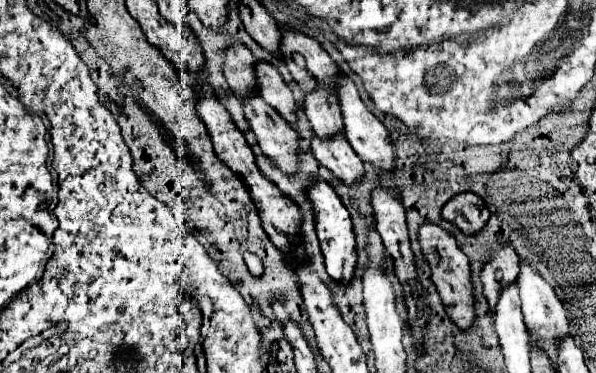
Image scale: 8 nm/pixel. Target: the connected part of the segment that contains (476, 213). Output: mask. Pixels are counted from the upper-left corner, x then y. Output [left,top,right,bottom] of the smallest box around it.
[442,192,490,236]

